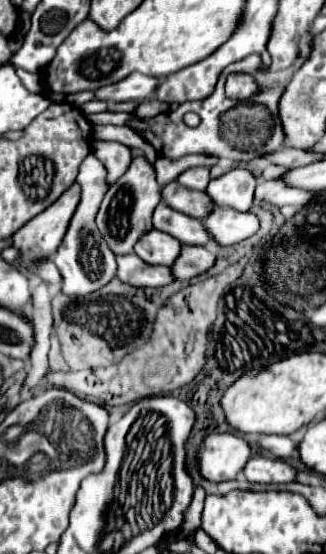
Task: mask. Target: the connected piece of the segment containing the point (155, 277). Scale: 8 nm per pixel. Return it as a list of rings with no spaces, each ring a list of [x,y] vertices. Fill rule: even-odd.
[[[135,254],[117,256],[117,264],[117,278],[131,286],[165,286],[175,280],[167,266],[147,264]]]

